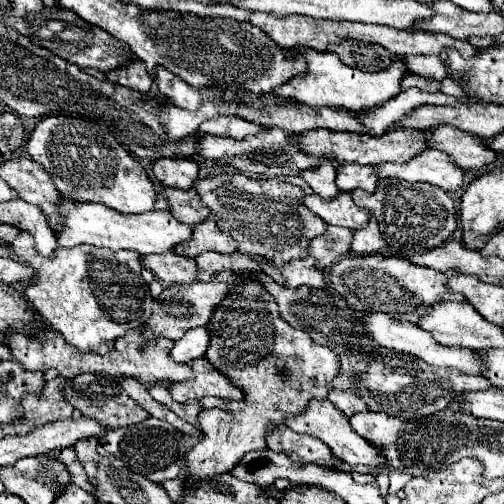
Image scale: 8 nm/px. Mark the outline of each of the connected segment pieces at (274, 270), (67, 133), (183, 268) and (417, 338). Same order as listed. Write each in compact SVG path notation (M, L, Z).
M304 257L300 261L290 261L284 267L276 267L268 261L264 261L262 271L266 275L270 275L280 285L290 285L290 287L310 285L310 287L318 287L318 289L326 285L326 277L324 277L322 271L316 269L316 259L314 257Z
M44 117L34 127L26 151L56 183L58 191L76 201L102 203L120 213L146 213L154 209L156 189L142 165L116 141L108 127L80 117Z
M172 251L158 253L158 255L146 255L140 257L142 265L154 273L156 279L164 281L166 285L192 285L196 283L196 263L194 259L176 255Z
M370 313L370 315L364 319L364 325L366 325L370 337L372 337L378 345L388 347L388 349L394 349L394 351L398 351L398 353L414 355L414 357L418 357L418 359L422 359L422 361L428 361L428 365L452 367L452 369L458 369L460 373L466 373L466 375L482 375L482 373L486 371L486 365L482 363L482 359L480 359L474 351L470 351L470 349L460 349L460 347L440 345L428 331L420 329L418 325L390 319L390 317L384 315L384 313Z

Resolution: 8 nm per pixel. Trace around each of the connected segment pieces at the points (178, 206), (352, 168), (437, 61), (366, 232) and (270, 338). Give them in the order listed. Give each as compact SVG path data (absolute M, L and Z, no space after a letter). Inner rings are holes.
M164 189L162 191L168 197L170 203L170 211L174 213L174 217L190 227L198 225L200 221L206 221L212 217L212 213L200 203L200 197L194 193L194 189L190 191L182 191L182 189ZM198 199L198 207L192 207L192 201Z
M338 165L338 175L336 175L336 185L340 191L354 191L354 189L364 189L368 193L376 191L376 171L372 165Z
M418 55L418 57L404 57L402 59L408 69L420 77L444 81L448 77L448 67L444 65L442 57L438 55Z
M370 217L368 227L354 231L354 241L352 241L352 251L356 255L372 255L378 253L384 247L384 239L378 231L378 221L374 217Z
M250 277L240 281L214 311L208 331L212 341L206 359L244 389L244 399L228 401L232 413L222 409L200 413L204 437L186 459L186 471L196 479L228 473L244 453L266 449L266 433L282 425L286 417L302 413L312 399L328 399L332 379L340 371L338 357L328 347L314 343L306 331L292 329L280 319L272 295Z

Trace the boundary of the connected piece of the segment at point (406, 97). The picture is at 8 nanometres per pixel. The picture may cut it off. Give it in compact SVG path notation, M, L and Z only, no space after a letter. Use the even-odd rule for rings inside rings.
M408 89L408 91L402 91L398 97L390 99L388 103L384 103L380 107L362 111L358 117L372 131L372 135L382 135L394 123L398 123L402 115L406 115L414 107L420 107L426 103L430 103L430 105L458 105L460 99L448 97L444 93L424 93L418 89Z

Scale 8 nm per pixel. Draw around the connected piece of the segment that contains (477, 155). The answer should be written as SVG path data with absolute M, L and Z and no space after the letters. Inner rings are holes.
M442 125L426 131L426 137L430 147L446 151L462 169L480 169L498 159L498 153L492 151L482 137L476 137L468 131Z

